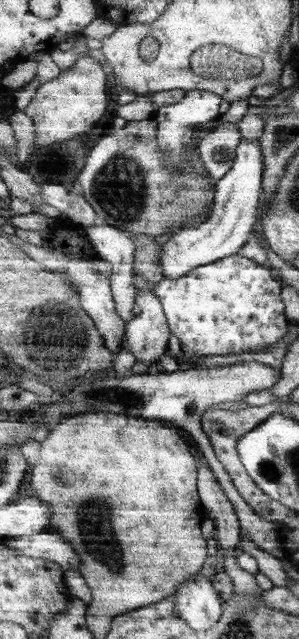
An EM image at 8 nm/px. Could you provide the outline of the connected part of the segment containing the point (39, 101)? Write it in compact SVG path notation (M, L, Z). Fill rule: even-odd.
M82 57L72 69L62 71L62 75L54 81L40 83L36 97L24 109L36 123L36 145L32 149L32 159L42 157L44 147L52 143L64 143L68 139L80 137L80 133L88 133L96 127L96 123L108 111L108 67L96 57Z

